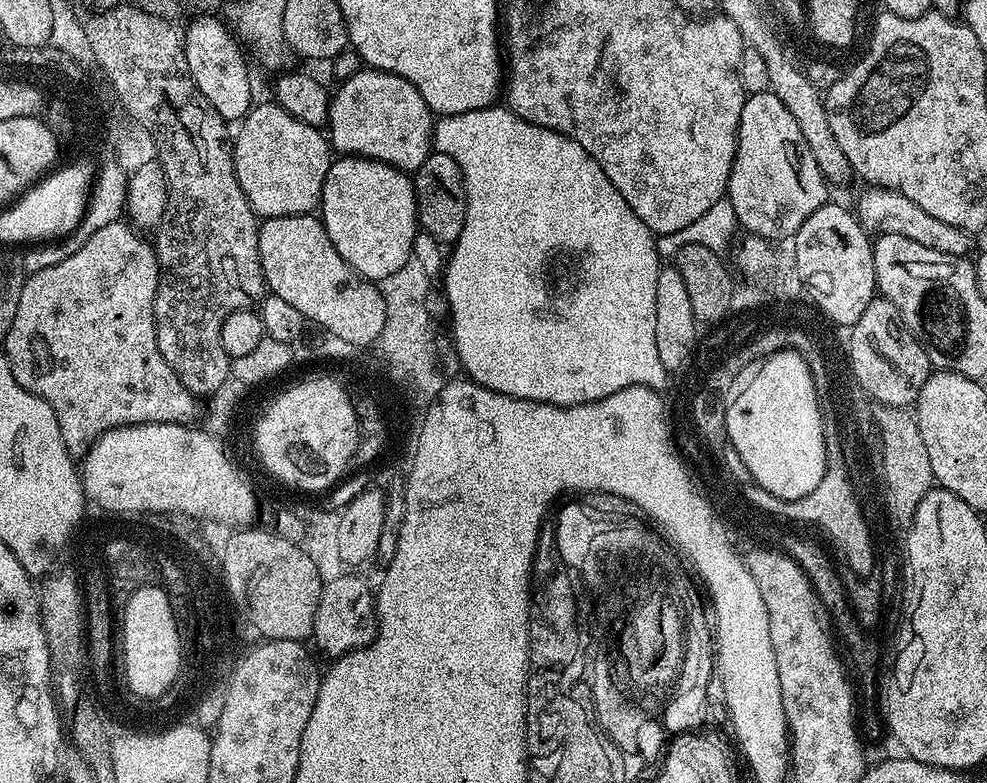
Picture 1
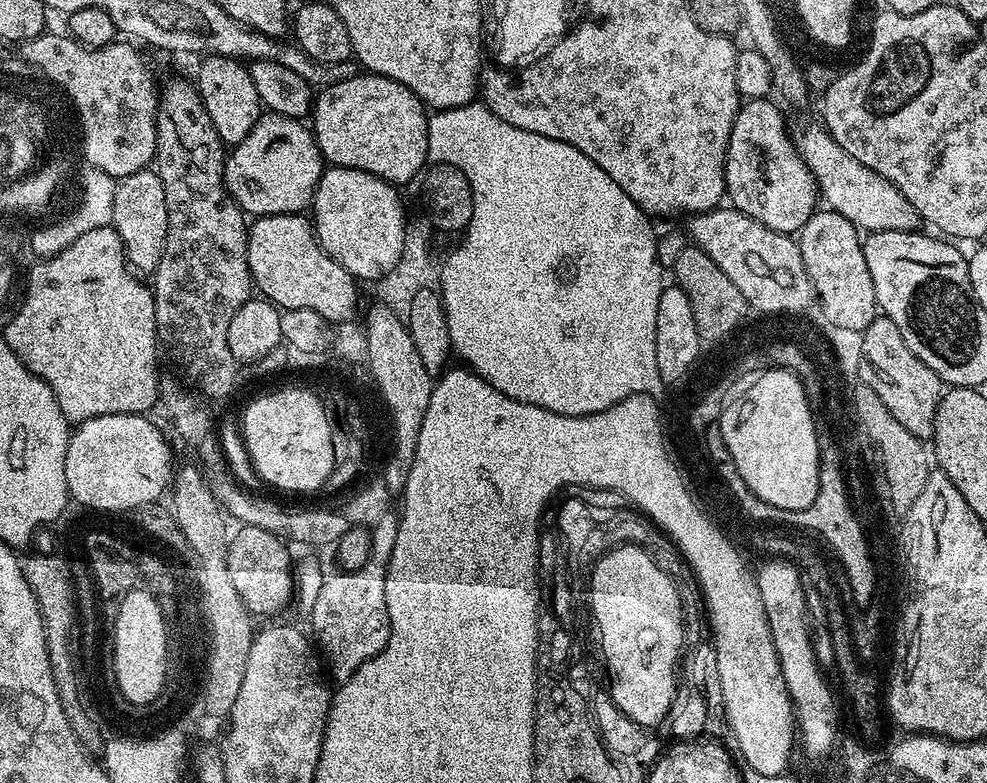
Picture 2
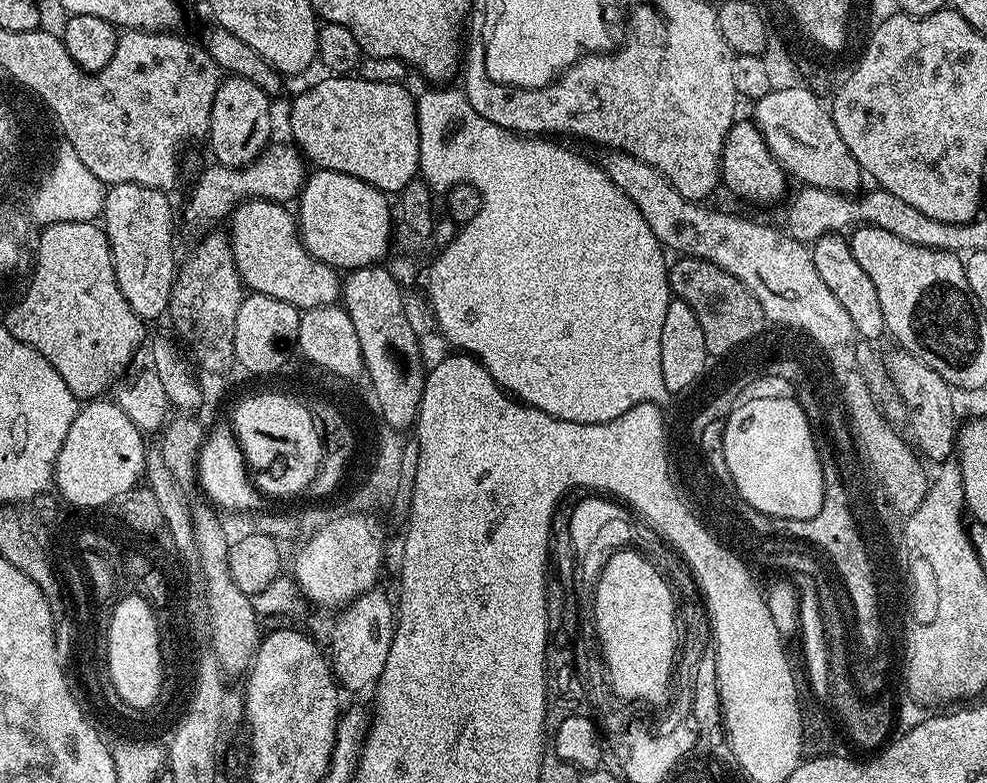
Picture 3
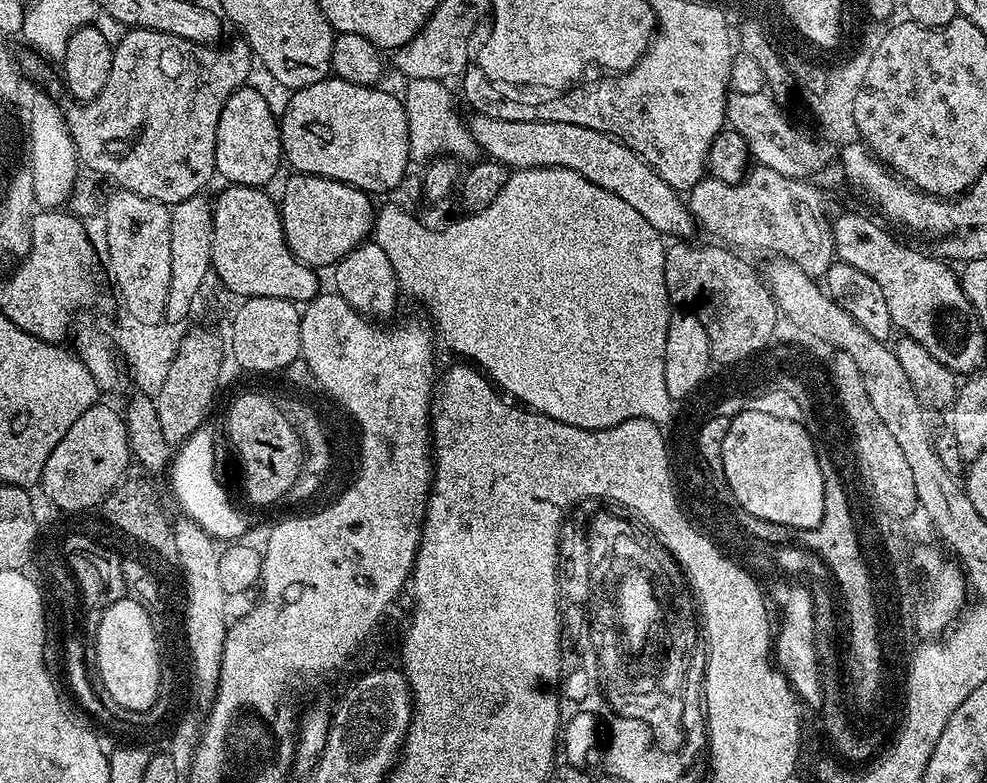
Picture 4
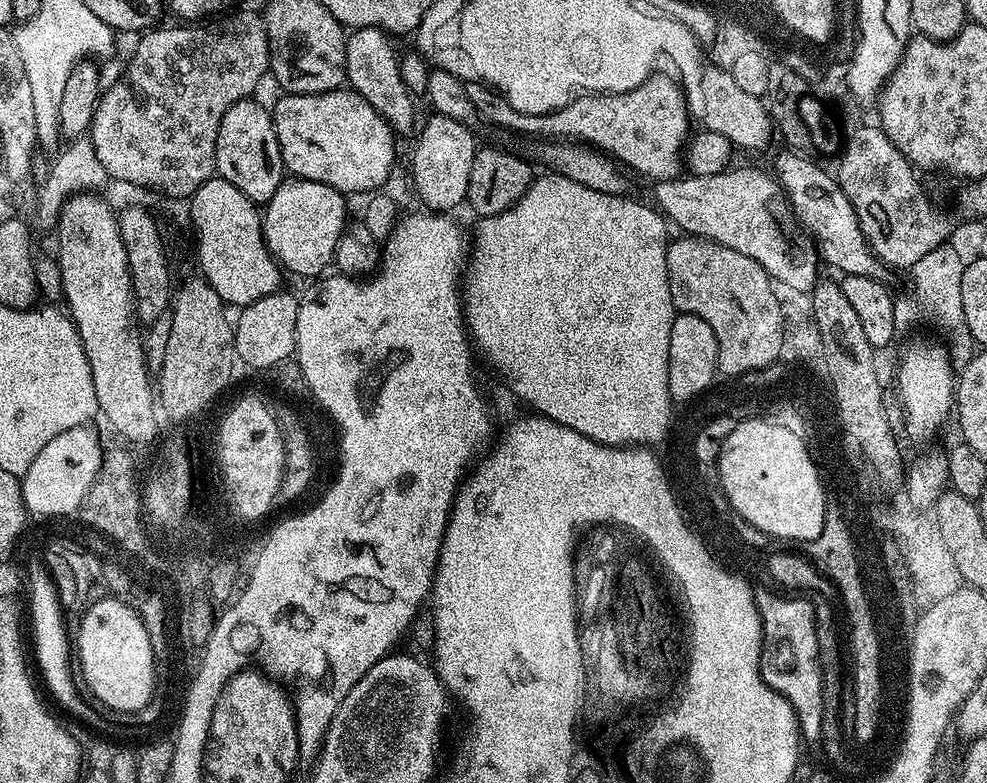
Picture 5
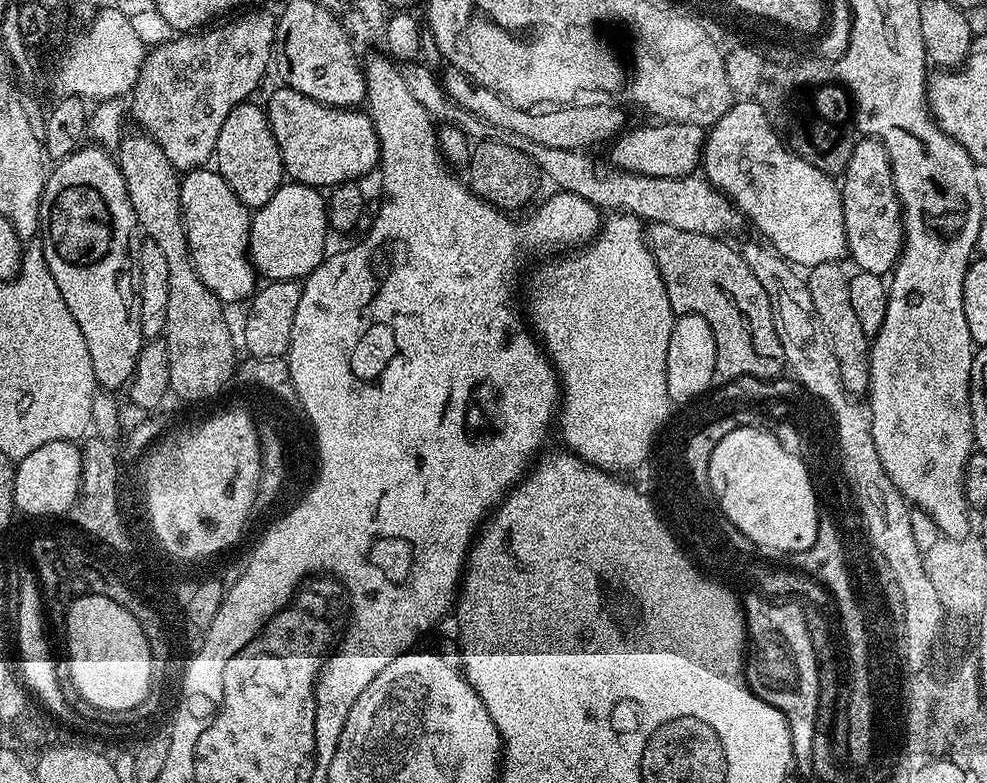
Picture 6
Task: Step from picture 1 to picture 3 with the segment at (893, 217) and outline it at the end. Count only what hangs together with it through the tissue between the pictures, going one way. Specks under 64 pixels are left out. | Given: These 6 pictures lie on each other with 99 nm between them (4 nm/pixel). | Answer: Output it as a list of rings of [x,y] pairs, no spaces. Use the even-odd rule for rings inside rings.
[[[808,88],[772,89],[762,99],[755,101],[754,108],[756,108],[756,116],[754,115],[756,128],[762,134],[770,154],[774,154],[776,161],[784,167],[785,173],[793,181],[801,180],[799,182],[801,185],[825,188],[831,192],[856,194],[861,191],[862,169],[859,162],[854,158],[854,154],[850,154],[850,150],[846,150],[846,142],[842,142],[842,134],[838,134],[838,126],[834,126],[832,114],[820,108],[817,99],[813,99]]]

